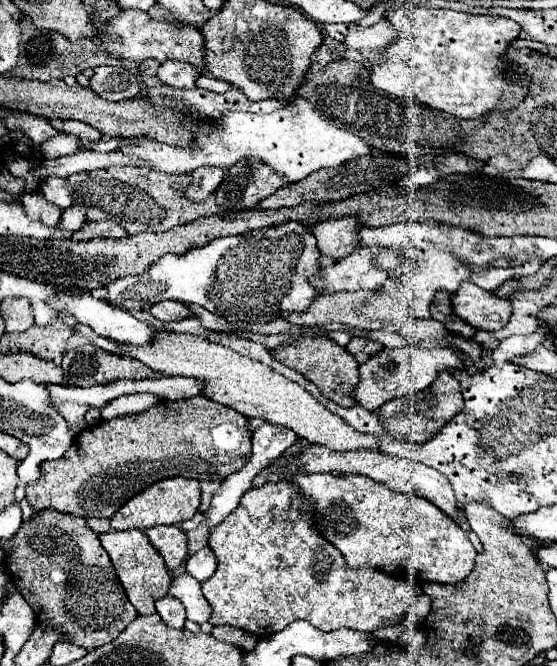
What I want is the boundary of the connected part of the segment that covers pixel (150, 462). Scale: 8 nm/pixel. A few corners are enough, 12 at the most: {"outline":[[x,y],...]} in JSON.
{"outline":[[205,395],[85,429],[27,487],[113,517],[167,477],[221,483],[249,419]]}

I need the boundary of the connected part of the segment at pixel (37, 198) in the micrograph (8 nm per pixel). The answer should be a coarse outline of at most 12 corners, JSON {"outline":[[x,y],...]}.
{"outline":[[27,193],[21,203],[31,219],[57,225],[63,209],[43,193]]}

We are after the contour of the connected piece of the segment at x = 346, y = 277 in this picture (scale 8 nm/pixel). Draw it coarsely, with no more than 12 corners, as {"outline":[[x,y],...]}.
{"outline":[[357,247],[309,282],[321,293],[379,289],[381,247]]}

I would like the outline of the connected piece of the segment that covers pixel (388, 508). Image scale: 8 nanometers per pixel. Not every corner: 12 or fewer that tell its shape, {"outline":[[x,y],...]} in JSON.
{"outline":[[285,473],[353,569],[467,579],[477,551],[423,497]]}

